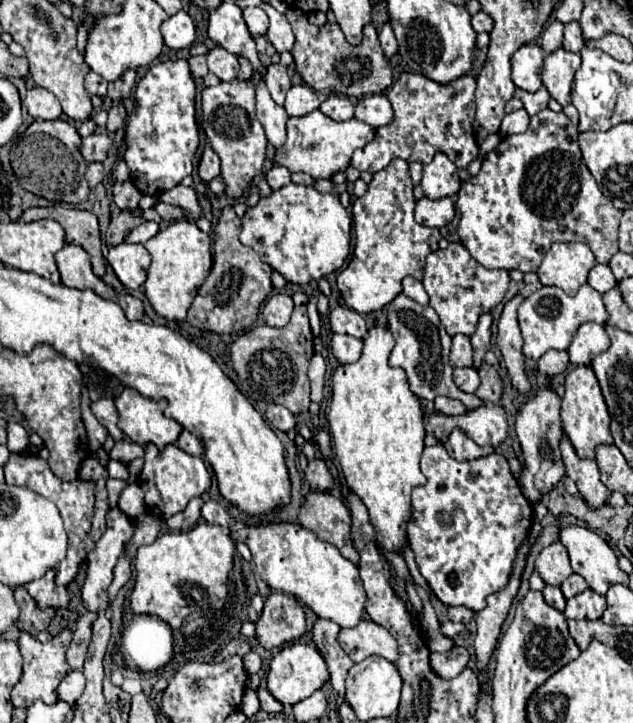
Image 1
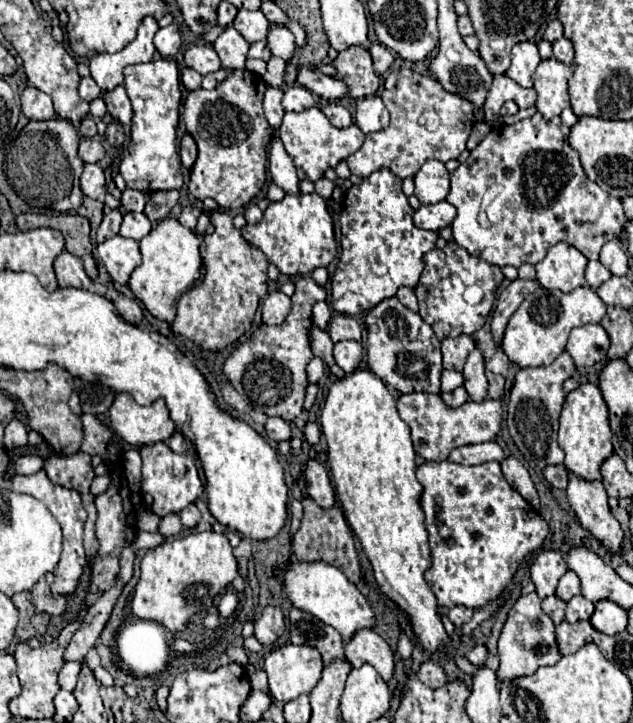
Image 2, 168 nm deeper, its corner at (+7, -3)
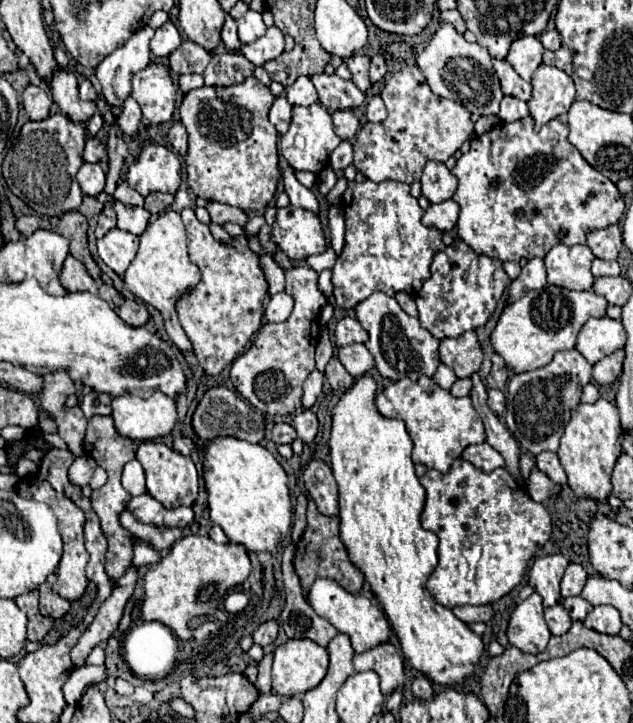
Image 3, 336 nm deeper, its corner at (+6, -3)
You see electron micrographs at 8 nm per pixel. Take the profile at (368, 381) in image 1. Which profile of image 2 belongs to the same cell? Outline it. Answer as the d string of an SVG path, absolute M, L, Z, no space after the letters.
M356 368L330 386L320 424L328 442L328 464L334 488L346 520L374 568L378 586L406 610L414 634L426 650L446 648L450 638L438 618L436 596L424 580L424 572L430 568L430 548L424 512L418 502L422 488L416 480L416 452L410 428L398 416L396 396L392 396L374 372Z

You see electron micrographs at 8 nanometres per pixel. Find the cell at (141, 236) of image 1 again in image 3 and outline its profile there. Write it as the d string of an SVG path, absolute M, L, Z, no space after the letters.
M119 200L113 202L113 208L117 212L117 228L133 232L137 236L143 234L143 230L149 224L149 218L151 218L151 214L145 208L141 208L141 206L127 206L127 204L119 202Z

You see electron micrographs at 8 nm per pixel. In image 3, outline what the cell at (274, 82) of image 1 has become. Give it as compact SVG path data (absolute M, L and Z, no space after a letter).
M285 94L275 98L275 102L271 106L271 112L269 112L269 120L277 128L279 134L285 134L289 130L289 124L291 124L291 104L287 102Z

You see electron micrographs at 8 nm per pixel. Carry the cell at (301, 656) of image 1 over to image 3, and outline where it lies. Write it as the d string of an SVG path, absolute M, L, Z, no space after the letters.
M309 638L301 640L287 640L285 644L275 648L275 658L273 658L273 692L279 696L299 696L305 694L307 690L315 688L327 674L329 666L329 656L323 646Z

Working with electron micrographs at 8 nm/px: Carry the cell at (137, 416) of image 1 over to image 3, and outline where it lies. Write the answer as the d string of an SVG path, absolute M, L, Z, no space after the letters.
M153 392L149 400L133 394L113 398L113 420L121 436L131 440L155 440L169 434L177 422L175 400Z

